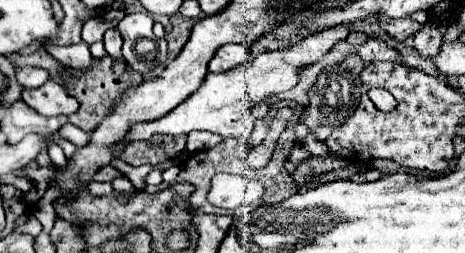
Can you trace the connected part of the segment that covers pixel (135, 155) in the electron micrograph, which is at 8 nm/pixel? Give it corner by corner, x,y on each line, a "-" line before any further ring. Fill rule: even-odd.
165,135
148,140
129,142
122,150
120,159
130,166
160,164
172,160
186,148
186,136

